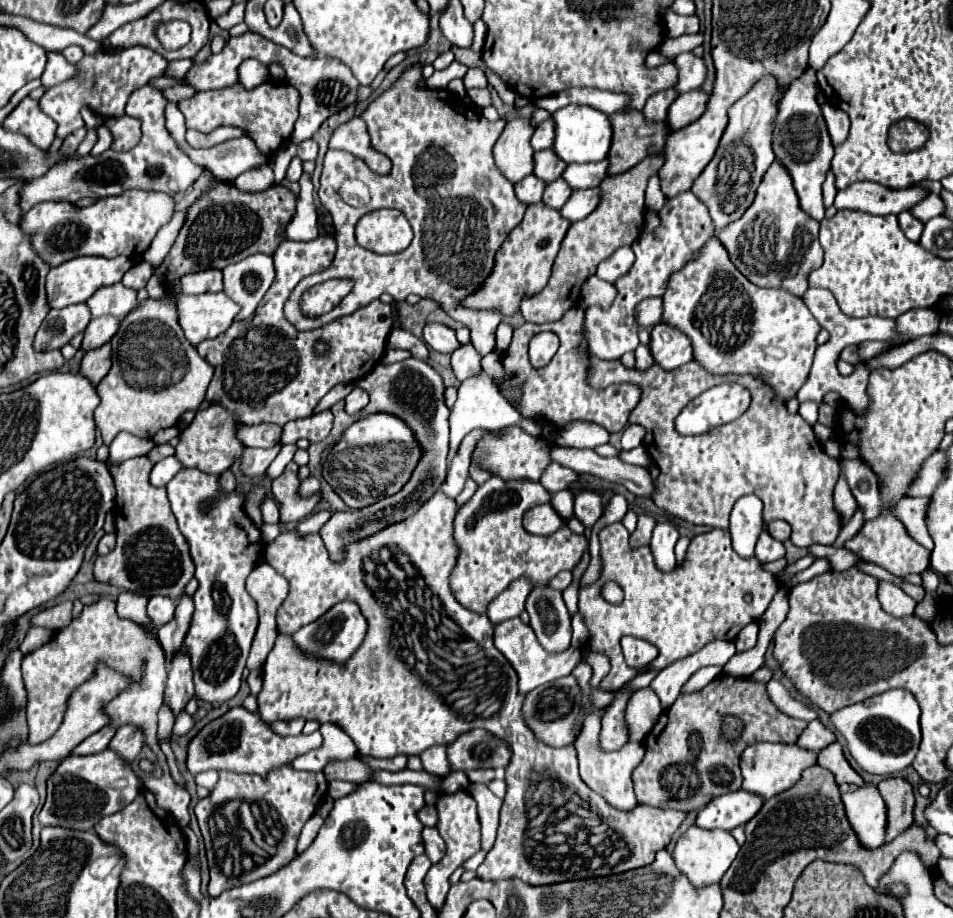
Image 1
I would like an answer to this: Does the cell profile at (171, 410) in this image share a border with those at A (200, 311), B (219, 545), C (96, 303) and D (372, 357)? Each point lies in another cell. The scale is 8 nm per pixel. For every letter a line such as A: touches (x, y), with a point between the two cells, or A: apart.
A: touches (180, 325)
B: apart
C: touches (130, 310)
D: touches (210, 365)

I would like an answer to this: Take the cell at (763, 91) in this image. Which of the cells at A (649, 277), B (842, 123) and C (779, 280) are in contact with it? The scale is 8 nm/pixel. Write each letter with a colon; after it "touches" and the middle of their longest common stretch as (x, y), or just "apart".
A: touches (706, 209)
B: apart
C: touches (752, 200)

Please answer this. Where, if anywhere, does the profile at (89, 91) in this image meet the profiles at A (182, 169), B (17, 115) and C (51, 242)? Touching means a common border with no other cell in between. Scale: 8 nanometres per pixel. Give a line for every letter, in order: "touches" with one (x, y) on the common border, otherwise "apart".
A: touches (130, 95)
B: touches (49, 116)
C: apart

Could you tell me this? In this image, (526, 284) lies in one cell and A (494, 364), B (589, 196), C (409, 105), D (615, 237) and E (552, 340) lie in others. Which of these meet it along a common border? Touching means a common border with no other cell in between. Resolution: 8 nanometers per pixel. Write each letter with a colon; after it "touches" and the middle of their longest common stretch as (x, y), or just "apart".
A: apart
B: touches (565, 217)
C: touches (491, 273)
D: touches (550, 272)
E: apart

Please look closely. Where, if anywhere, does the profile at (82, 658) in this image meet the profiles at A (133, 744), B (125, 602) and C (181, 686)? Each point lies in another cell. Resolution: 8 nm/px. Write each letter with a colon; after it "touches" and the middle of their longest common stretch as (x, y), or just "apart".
A: touches (137, 728)
B: touches (131, 619)
C: touches (166, 682)

